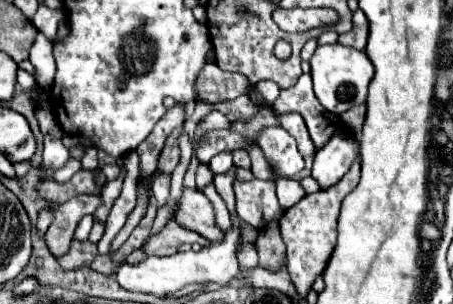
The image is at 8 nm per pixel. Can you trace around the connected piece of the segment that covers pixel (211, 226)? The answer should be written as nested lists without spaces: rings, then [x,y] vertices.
[[[191,188],[183,190],[175,220],[193,232],[199,232],[209,242],[223,240],[223,230],[219,230],[215,222],[213,204],[199,190],[191,190]]]

